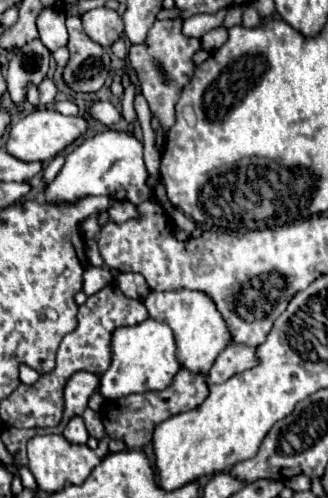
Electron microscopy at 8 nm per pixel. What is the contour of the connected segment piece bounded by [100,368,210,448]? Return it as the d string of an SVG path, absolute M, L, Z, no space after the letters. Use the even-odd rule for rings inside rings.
M182 368L166 390L130 394L130 396L122 396L118 400L108 400L100 410L100 418L102 418L102 424L110 438L124 440L124 444L128 448L144 448L152 440L152 430L156 424L160 424L166 418L176 416L180 412L198 408L208 398L208 392L210 392L208 380L204 380L204 374L192 374L186 368Z

